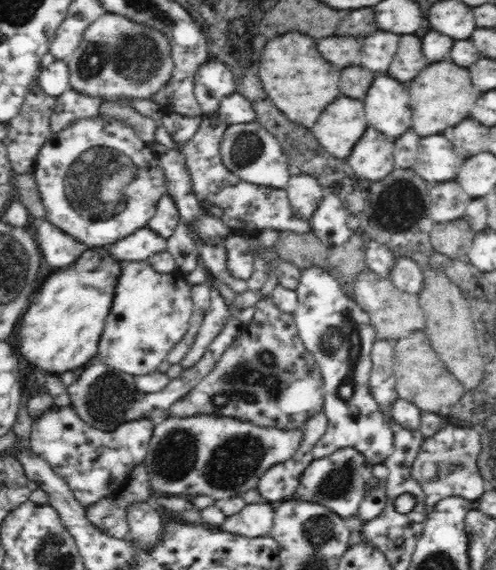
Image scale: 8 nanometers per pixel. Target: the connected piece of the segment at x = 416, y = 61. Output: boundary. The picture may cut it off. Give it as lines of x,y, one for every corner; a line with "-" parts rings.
402,35
398,53
388,69
388,75
398,81
408,81
414,79
426,65
428,63
422,55
422,41
414,35

